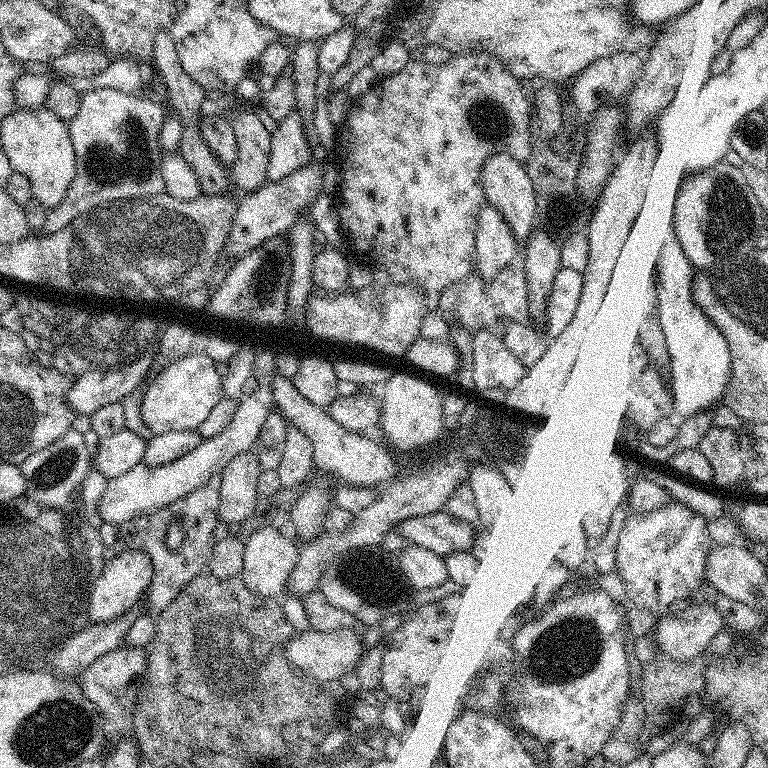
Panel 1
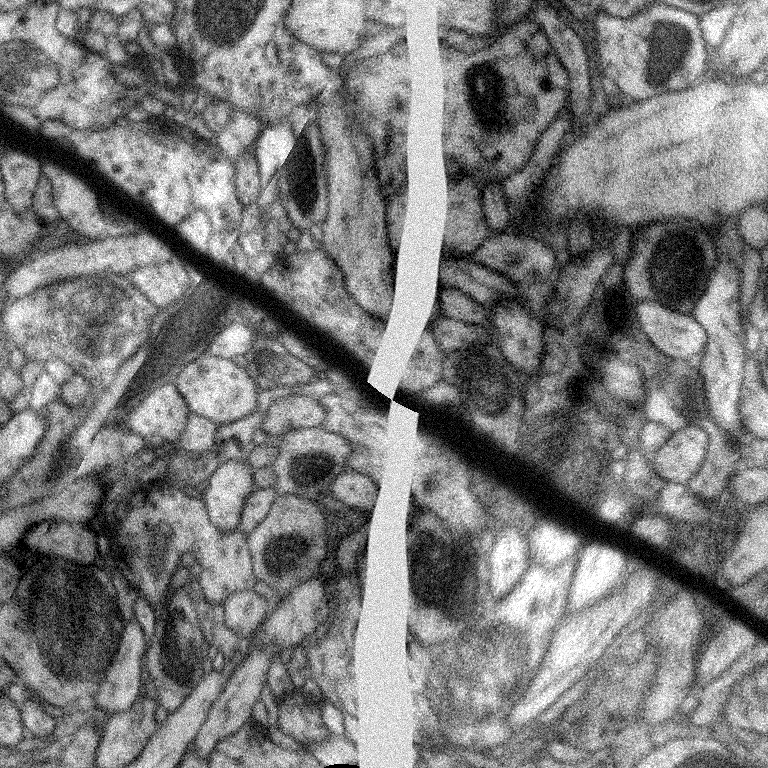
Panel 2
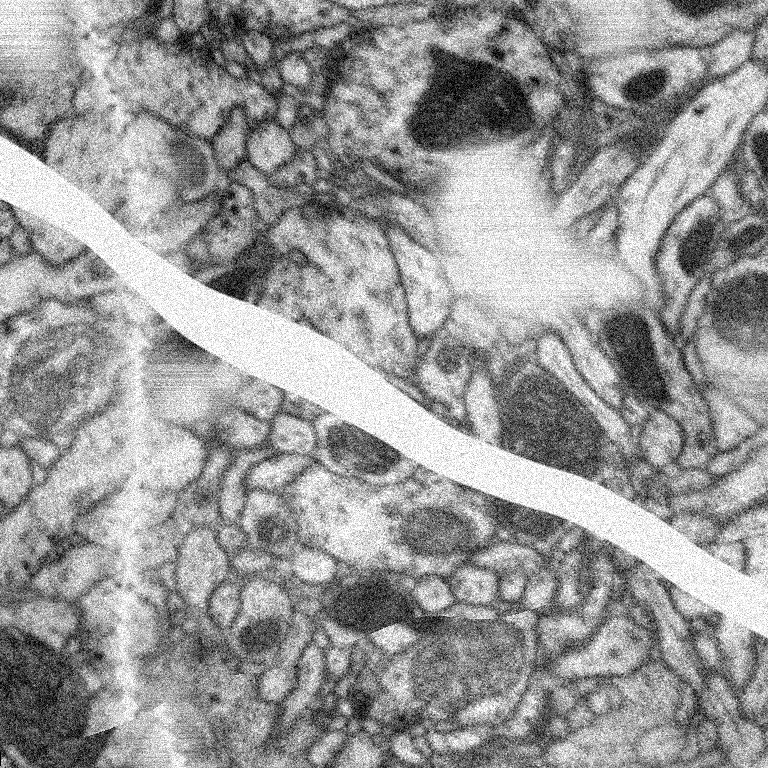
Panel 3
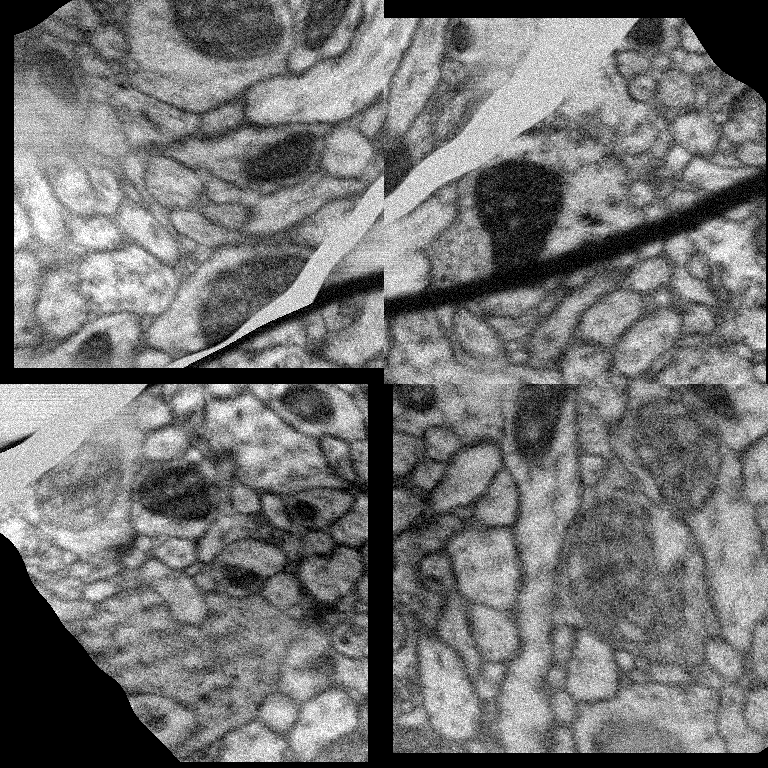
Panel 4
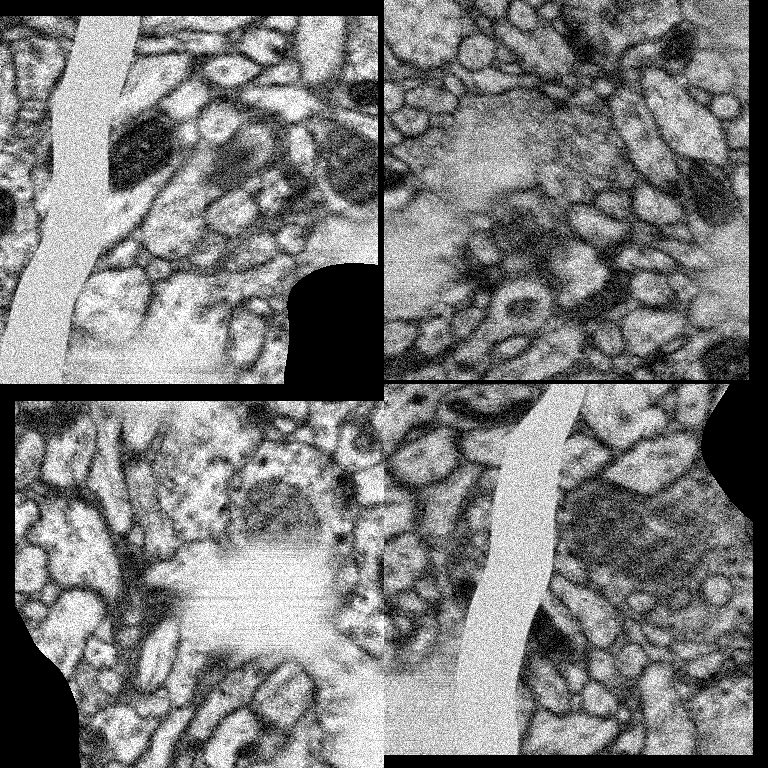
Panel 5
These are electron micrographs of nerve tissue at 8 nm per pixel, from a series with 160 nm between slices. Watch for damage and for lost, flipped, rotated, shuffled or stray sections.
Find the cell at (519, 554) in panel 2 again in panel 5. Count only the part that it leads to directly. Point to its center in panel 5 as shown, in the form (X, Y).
(596, 698)

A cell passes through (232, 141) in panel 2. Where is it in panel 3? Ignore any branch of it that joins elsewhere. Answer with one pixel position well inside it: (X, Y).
(259, 47)

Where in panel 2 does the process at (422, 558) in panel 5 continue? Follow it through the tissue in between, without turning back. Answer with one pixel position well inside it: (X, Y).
(230, 486)

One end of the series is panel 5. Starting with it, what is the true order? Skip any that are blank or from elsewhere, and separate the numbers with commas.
5, 1, 4, 3, 2

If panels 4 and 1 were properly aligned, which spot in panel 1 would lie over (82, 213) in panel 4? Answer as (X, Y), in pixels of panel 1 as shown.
(720, 547)

